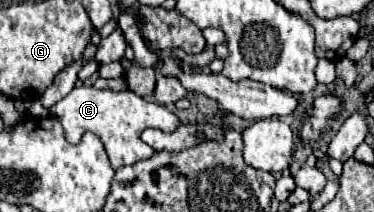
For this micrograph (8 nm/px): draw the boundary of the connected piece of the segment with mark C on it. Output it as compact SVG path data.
M74 86L70 94L66 94L58 104L50 108L50 114L62 124L64 136L70 144L78 144L86 132L96 134L102 140L114 170L122 168L124 164L136 164L138 160L150 158L154 154L154 150L140 140L142 130L174 130L178 126L178 118L166 106L148 102L130 90L112 92L96 90L94 86Z

